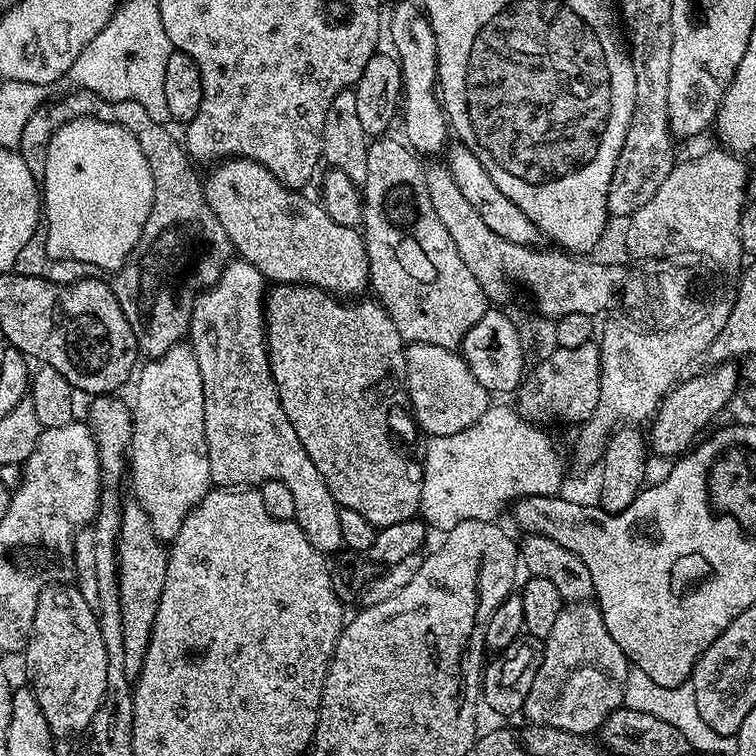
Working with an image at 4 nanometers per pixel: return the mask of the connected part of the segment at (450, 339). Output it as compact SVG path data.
M376 138L369 143L366 178L362 185L362 235L368 259L370 288L373 293L377 292L378 303L388 311L405 342L456 350L463 345L470 326L474 326L474 322L478 322L478 318L488 311L490 301L484 295L482 286L478 286L478 278L470 274L470 266L462 262L462 254L458 254L454 238L450 238L446 226L442 226L442 218L438 218L438 213L434 211L424 177L425 165L416 161L417 153L407 143L388 139Z

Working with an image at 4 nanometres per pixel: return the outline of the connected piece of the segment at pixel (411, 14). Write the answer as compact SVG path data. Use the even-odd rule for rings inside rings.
M400 4L392 12L392 17L387 17L386 32L392 35L394 55L400 61L400 83L402 85L402 120L404 116L403 139L417 153L432 156L435 152L443 153L450 140L450 121L438 99L438 81L436 78L436 35L432 33L432 27L427 15L419 7L412 4Z

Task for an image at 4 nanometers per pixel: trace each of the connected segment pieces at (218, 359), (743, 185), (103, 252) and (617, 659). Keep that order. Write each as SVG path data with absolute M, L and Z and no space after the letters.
M233 258L222 270L222 274L216 283L210 288L204 289L197 295L192 306L192 326L190 329L190 343L194 358L198 358L198 366L202 370L202 390L204 391L204 421L206 422L206 450L210 458L210 474L212 475L212 483L216 486L259 486L265 480L281 480L286 484L287 489L291 491L294 497L294 510L296 511L295 521L306 534L306 538L310 538L310 542L318 551L325 554L335 554L342 548L342 530L338 527L338 514L341 507L336 503L336 499L330 494L330 490L326 486L326 482L322 478L322 474L318 474L318 466L314 466L314 462L310 462L310 454L306 454L306 450L302 450L302 442L298 442L298 434L294 434L294 426L290 422L290 418L286 418L286 410L282 410L282 402L278 398L278 390L274 386L274 378L272 371L268 365L268 337L264 326L264 297L266 295L266 281L264 276L258 270L254 270L254 266L250 266L250 262Z
M719 150L720 152L704 152L701 156L696 156L693 160L677 163L675 168L670 170L670 174L666 178L666 182L662 182L662 186L658 186L658 191L654 194L654 198L650 198L650 202L646 202L643 206L635 212L634 215L627 217L626 224L628 229L624 232L624 239L622 239L623 246L629 247L631 252L642 254L646 258L652 258L657 253L669 252L672 256L679 254L679 252L708 252L708 256L712 256L712 260L720 260L722 266L726 266L729 270L735 269L735 264L742 259L742 251L740 249L739 240L739 218L746 207L746 193L748 190L748 173L750 171L749 165L743 164L741 157L737 153L727 150Z
M92 114L81 116L61 124L49 140L46 152L46 166L42 170L42 232L46 236L46 249L54 260L73 260L74 262L88 263L93 270L105 268L109 274L119 272L120 267L128 261L136 243L142 238L142 230L146 226L146 218L150 218L150 210L154 202L154 179L151 177L150 165L142 152L138 140L131 130L110 121L97 120Z
M578 600L565 603L558 614L558 618L555 619L554 626L551 627L550 634L542 640L542 655L540 657L540 665L538 666L538 674L534 678L534 686L530 686L530 694L526 694L526 702L522 709L523 715L528 715L527 719L534 724L554 726L558 730L566 730L567 732L579 732L581 734L595 733L604 724L606 718L623 705L624 683L628 677L629 667L630 661L624 655L622 646L618 646L618 642L614 642L614 638L610 638L610 630L606 630L606 622L600 613L600 605L592 600Z

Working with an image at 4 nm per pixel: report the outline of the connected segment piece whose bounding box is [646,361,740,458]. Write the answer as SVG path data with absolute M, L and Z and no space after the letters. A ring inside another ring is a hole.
M723 361L702 374L689 375L661 397L660 405L649 423L650 432L646 434L653 455L674 458L690 449L692 432L707 428L715 421L714 416L731 400L740 383L740 370L734 365L731 361Z

